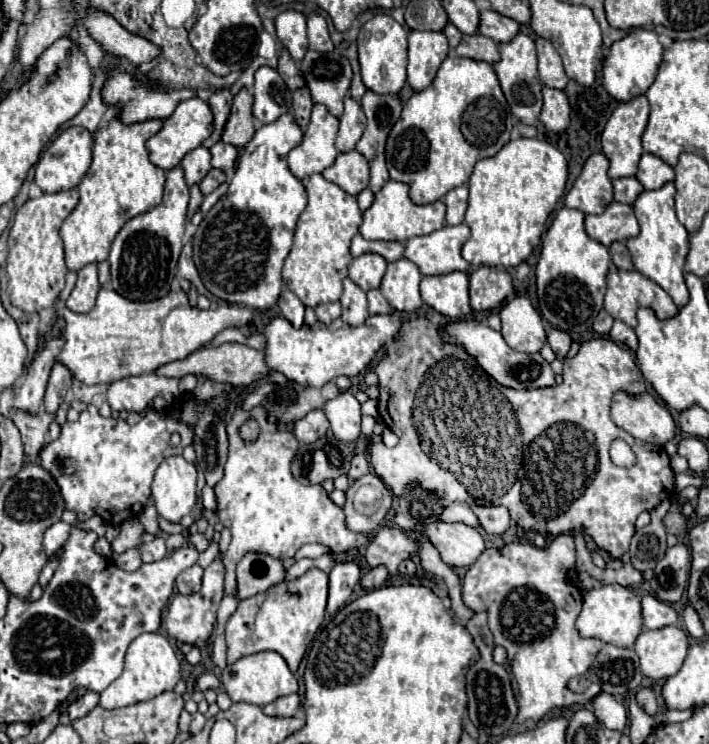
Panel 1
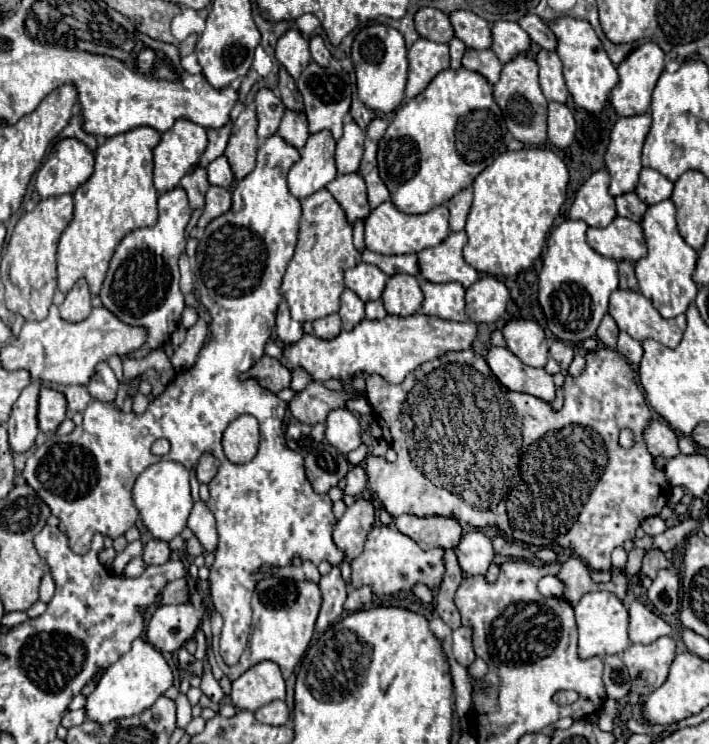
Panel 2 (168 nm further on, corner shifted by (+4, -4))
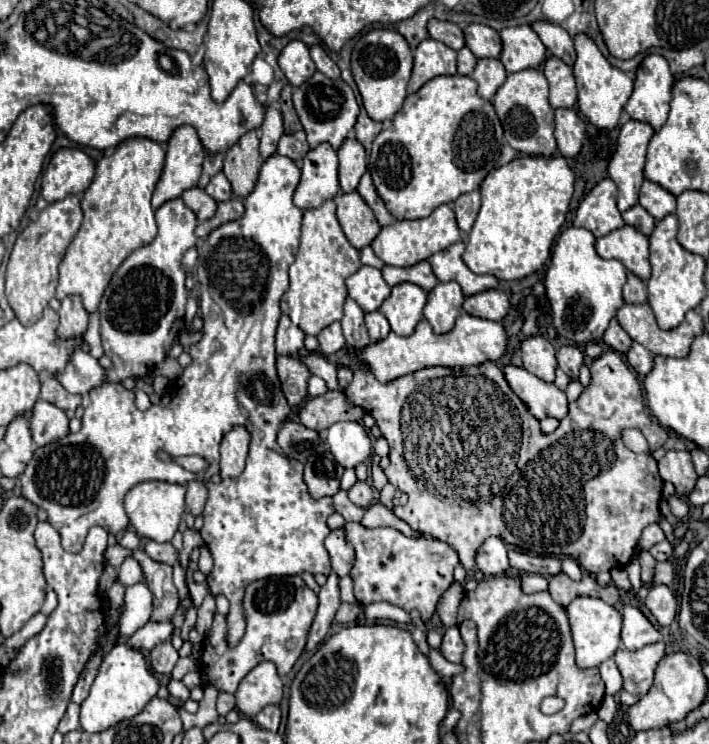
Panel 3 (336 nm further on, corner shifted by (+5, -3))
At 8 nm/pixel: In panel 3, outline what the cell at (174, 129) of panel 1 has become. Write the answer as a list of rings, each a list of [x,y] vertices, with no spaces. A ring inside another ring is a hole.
[[[192,126],[176,128],[166,148],[168,150],[166,150],[164,170],[152,196],[154,210],[162,206],[166,200],[182,196],[186,188],[196,186],[198,176],[202,172],[204,146],[198,138],[198,132]]]

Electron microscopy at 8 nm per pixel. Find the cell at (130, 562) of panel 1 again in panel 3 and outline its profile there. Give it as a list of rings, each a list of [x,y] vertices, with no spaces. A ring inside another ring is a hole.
[[[128,556],[128,558],[122,562],[122,566],[120,566],[120,570],[118,570],[118,580],[120,580],[124,586],[134,586],[134,584],[138,584],[138,582],[144,580],[144,572],[142,572],[140,564],[138,564],[132,556]]]

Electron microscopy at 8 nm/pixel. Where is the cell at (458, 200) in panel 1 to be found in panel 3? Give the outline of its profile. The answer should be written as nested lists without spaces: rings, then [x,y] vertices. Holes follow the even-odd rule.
[[[474,190],[474,192],[468,192],[468,194],[462,194],[454,204],[454,214],[456,214],[456,222],[458,222],[458,228],[468,234],[474,220],[476,220],[476,214],[480,210],[480,192]]]

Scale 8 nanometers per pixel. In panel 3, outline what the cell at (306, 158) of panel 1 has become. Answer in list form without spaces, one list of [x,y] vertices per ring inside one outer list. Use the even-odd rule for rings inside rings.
[[[328,142],[312,148],[302,160],[302,178],[294,192],[294,204],[300,210],[316,208],[338,194],[338,158]]]

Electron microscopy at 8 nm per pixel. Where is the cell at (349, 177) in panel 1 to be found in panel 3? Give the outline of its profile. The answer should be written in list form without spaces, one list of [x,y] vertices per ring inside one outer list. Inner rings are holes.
[[[356,190],[338,192],[334,196],[334,202],[336,202],[338,222],[346,238],[350,240],[350,244],[358,250],[370,244],[370,240],[374,240],[374,236],[378,234],[380,224],[374,218],[374,212],[370,210],[370,206],[362,200],[362,196]]]

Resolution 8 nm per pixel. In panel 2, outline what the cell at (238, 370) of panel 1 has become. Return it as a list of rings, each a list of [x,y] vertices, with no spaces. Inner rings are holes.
[[[267,355],[259,363],[255,363],[253,369],[245,373],[245,377],[257,377],[259,383],[271,393],[279,393],[291,383],[291,371],[281,361]]]

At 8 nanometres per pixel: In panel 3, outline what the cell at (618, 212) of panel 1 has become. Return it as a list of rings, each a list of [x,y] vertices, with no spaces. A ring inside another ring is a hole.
[[[622,226],[596,240],[596,252],[602,258],[616,258],[642,280],[650,276],[648,238],[634,226]]]

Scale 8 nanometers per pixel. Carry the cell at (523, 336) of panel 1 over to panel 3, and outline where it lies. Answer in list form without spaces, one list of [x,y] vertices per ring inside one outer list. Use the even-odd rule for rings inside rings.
[[[532,336],[522,340],[520,354],[522,354],[522,366],[528,372],[546,382],[554,382],[556,350],[544,336]]]

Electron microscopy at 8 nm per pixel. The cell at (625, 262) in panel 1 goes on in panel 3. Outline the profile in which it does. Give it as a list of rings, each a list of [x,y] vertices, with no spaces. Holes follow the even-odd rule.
[[[628,272],[628,280],[624,284],[624,302],[632,302],[632,304],[646,302],[646,286],[644,286],[644,280],[638,278],[632,272]]]

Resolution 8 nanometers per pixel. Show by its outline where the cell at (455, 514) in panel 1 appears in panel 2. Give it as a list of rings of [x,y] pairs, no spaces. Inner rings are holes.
[[[401,515],[395,517],[395,527],[411,537],[421,549],[453,549],[461,539],[461,525],[453,517],[415,517]]]

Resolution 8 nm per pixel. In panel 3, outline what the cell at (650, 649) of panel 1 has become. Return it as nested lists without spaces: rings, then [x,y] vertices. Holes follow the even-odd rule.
[[[656,642],[640,650],[618,650],[614,660],[624,676],[624,690],[644,696],[654,684],[654,672],[664,654],[664,642]]]

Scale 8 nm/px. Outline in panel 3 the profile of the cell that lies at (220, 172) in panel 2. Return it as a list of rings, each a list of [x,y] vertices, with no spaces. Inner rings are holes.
[[[218,172],[218,174],[208,182],[206,192],[208,192],[216,202],[230,200],[230,196],[232,196],[232,188],[230,188],[230,182],[228,182],[228,178],[224,176],[224,172]]]

